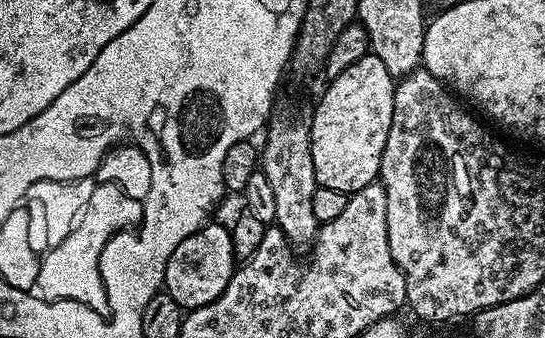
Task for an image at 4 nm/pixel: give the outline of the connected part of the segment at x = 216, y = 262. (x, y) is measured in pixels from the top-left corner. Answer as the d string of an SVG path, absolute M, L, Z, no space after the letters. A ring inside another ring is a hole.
M208 222L198 228L177 250L173 250L173 258L169 258L169 266L165 266L163 288L177 301L184 310L200 308L214 302L225 290L237 267L237 259L233 250L231 233L216 222Z

